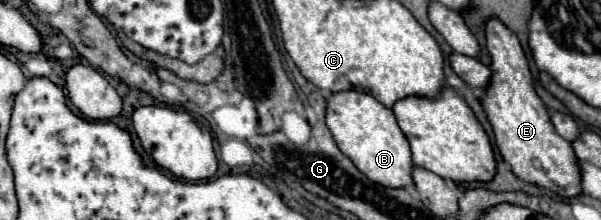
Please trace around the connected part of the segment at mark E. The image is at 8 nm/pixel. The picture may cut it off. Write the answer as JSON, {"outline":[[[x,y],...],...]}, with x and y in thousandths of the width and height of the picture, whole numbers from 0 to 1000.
{"outline":[[[814,82],[807,100],[807,200],[817,245],[817,355],[804,418],[800,482],[820,573],[827,682],[867,818],[890,827],[894,845],[913,855],[943,900],[957,900],[967,873],[967,836],[953,664],[933,627],[913,555],[913,509],[890,427],[887,345],[860,164],[827,100],[827,82]]]}

